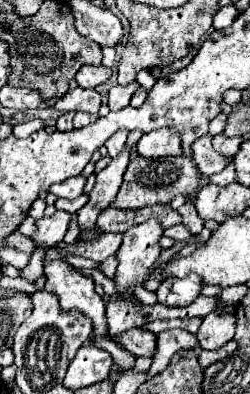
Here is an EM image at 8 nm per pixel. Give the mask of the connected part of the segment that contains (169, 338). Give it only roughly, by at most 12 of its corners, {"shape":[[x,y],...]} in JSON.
{"shape":[[166,330],[156,336],[156,354],[148,370],[154,378],[182,350],[200,342],[186,330]]}

